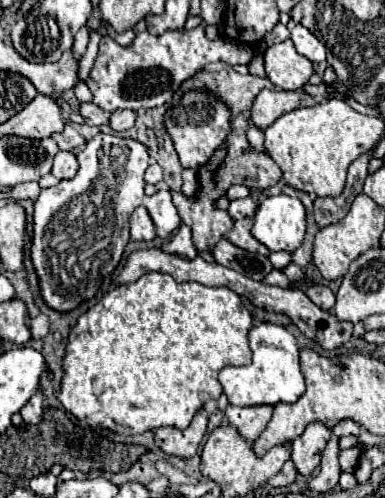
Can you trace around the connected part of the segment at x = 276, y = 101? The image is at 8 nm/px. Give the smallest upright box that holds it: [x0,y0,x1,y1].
[250,89,316,129]

